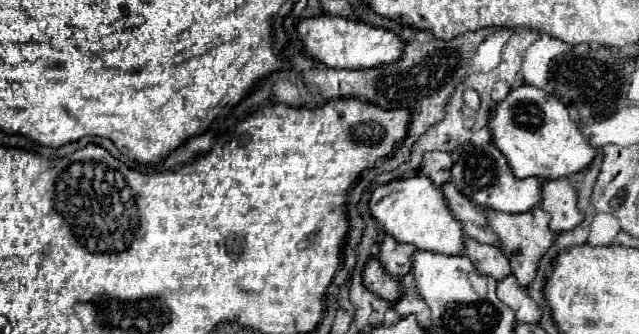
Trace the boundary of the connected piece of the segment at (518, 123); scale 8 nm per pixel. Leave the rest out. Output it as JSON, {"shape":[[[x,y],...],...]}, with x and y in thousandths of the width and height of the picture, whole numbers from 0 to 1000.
{"shape":[[[834,254],[806,260],[790,302],[784,302],[765,356],[772,434],[790,458],[803,518],[818,530],[875,536],[909,518],[931,476],[934,452],[909,398],[909,374],[894,356],[890,326],[865,284]]]}

